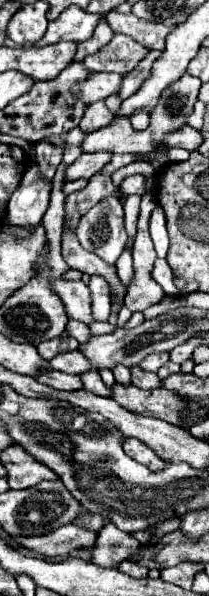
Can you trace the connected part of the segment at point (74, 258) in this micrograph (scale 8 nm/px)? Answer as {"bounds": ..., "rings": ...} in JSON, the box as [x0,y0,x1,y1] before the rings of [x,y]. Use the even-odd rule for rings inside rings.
{"bounds":[62,231,126,303],"rings":[[[64,231],[64,235],[62,235],[62,255],[64,255],[64,261],[68,263],[70,269],[78,269],[78,271],[88,273],[88,275],[100,275],[100,277],[104,277],[108,281],[112,293],[118,297],[118,301],[120,303],[124,301],[126,285],[122,285],[122,281],[120,281],[120,277],[116,273],[116,267],[108,265],[98,255],[88,253],[78,243],[78,239],[76,239],[76,235],[72,231]]]}

